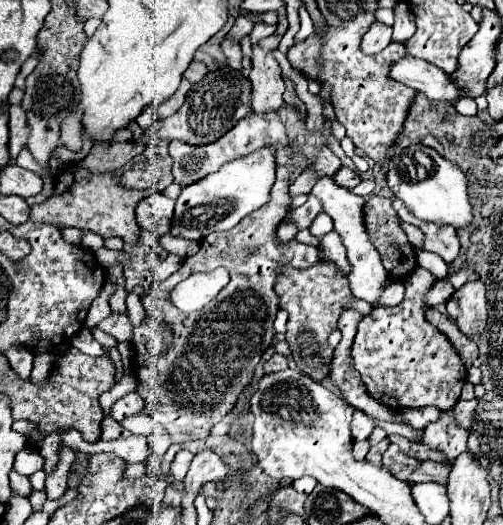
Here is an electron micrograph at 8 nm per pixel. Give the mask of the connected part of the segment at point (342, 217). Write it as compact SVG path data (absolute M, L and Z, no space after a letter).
M330 175L318 177L318 181L312 187L312 193L322 201L326 213L334 219L334 229L340 233L342 243L346 247L346 257L350 263L350 273L348 273L348 281L350 281L350 289L358 299L368 301L372 307L378 307L378 299L380 293L386 289L386 281L388 281L388 273L380 261L378 251L374 249L374 245L370 243L366 231L364 231L364 221L362 221L362 205L364 199L356 197L352 193L348 193L348 189L336 185L336 181L332 181Z

